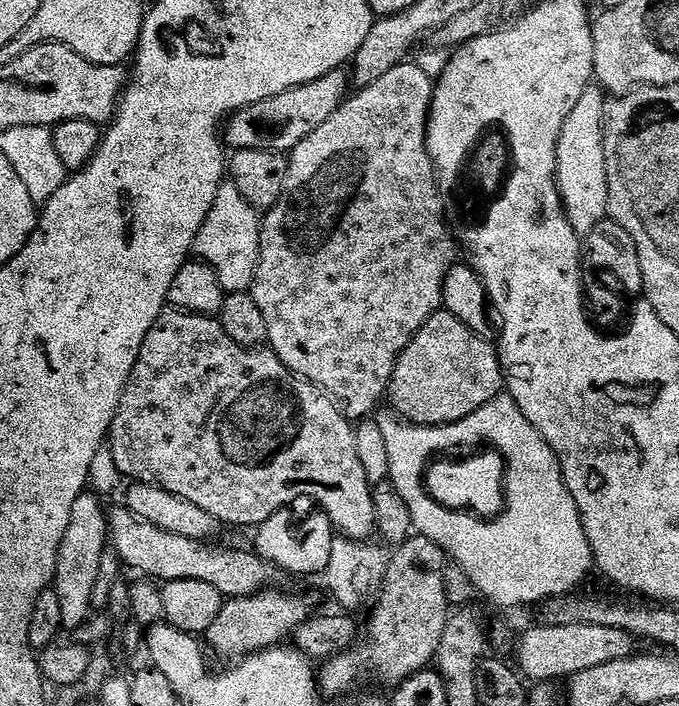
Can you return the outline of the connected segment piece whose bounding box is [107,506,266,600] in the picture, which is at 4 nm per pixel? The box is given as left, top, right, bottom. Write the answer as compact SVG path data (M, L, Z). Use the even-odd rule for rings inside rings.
M126 506L109 507L107 514L110 547L116 551L125 569L133 568L134 571L144 575L141 577L151 578L156 582L169 580L210 582L214 590L218 590L221 596L229 600L255 596L256 593L265 591L266 564L255 551L214 548L214 544L210 542L182 538L182 534L170 534L170 530L162 530L158 526L150 526L150 522L145 520L137 520L136 515Z

